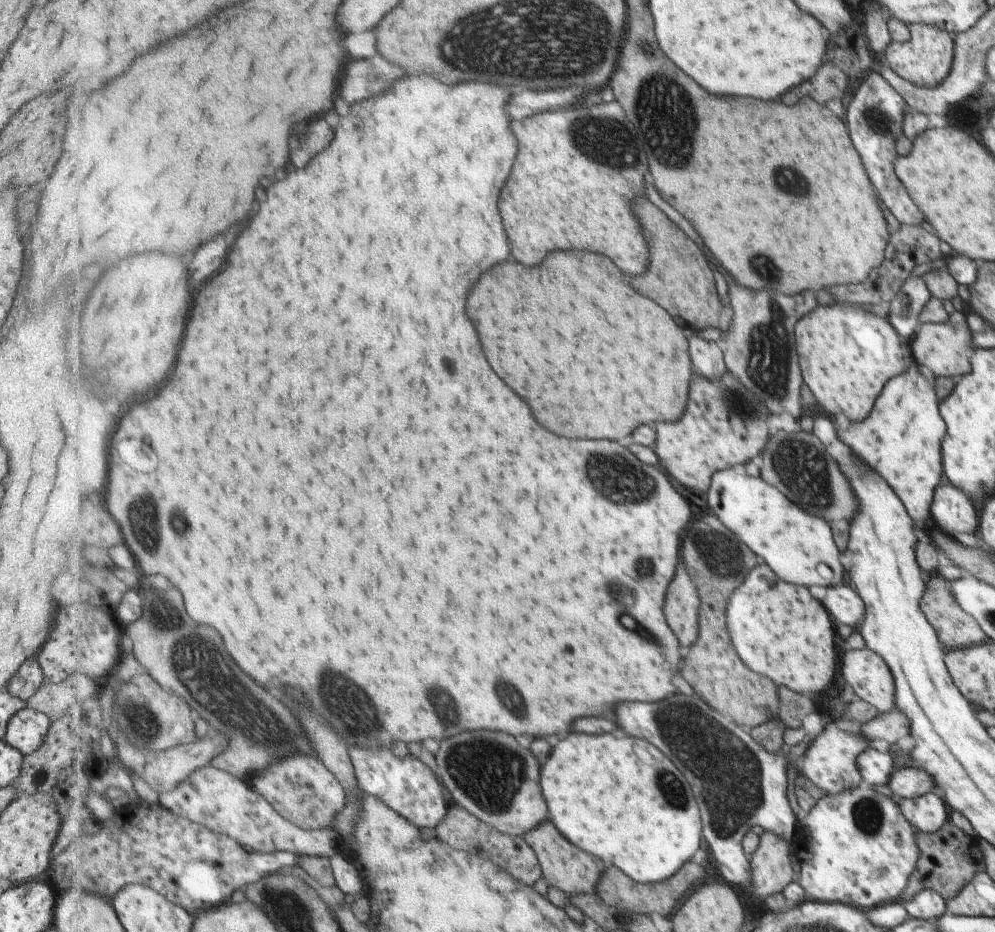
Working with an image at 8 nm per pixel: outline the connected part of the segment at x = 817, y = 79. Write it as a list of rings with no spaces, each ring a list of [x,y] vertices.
[[[829,61],[821,66],[821,70],[817,70],[813,78],[809,78],[809,82],[801,82],[797,90],[789,90],[789,94],[783,94],[785,98],[781,98],[781,102],[793,104],[801,96],[809,96],[815,102],[825,104],[831,98],[840,99],[845,86],[847,86],[845,73],[835,63]]]

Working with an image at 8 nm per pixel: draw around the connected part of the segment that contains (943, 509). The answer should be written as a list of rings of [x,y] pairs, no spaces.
[[[946,481],[936,487],[930,511],[931,525],[937,526],[947,536],[971,534],[977,526],[977,517],[969,498]]]

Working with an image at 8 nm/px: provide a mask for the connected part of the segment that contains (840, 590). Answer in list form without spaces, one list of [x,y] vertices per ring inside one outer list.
[[[849,584],[829,586],[829,590],[825,590],[825,596],[821,602],[825,602],[825,606],[829,606],[829,614],[833,614],[833,618],[837,618],[837,624],[855,628],[863,620],[865,606]]]

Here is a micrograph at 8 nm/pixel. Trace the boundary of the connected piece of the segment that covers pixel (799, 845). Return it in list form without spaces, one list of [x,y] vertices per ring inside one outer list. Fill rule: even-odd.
[[[862,783],[841,790],[839,794],[825,795],[796,824],[793,842],[800,871],[797,883],[810,901],[840,903],[861,910],[871,910],[897,900],[908,885],[908,878],[920,856],[915,832],[912,824],[901,814],[896,800],[875,792],[870,785]]]

